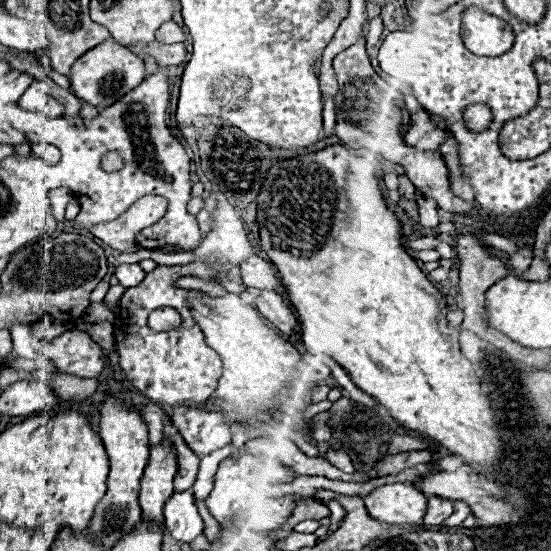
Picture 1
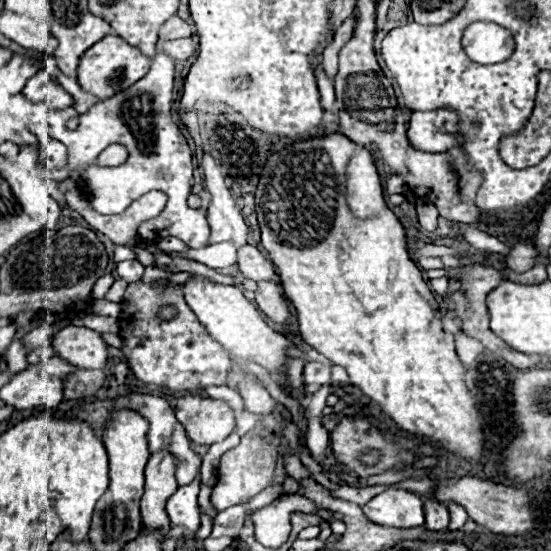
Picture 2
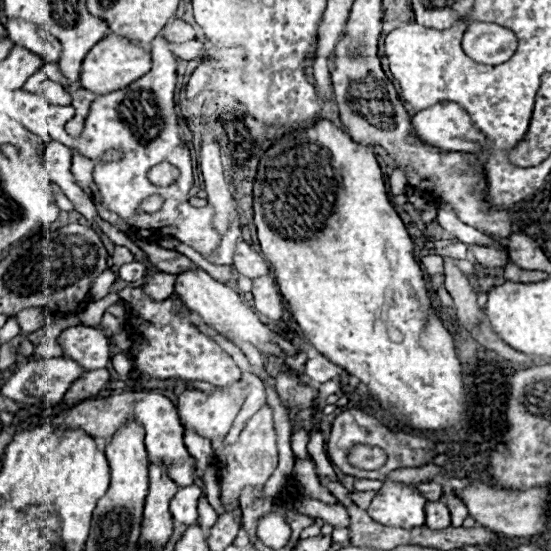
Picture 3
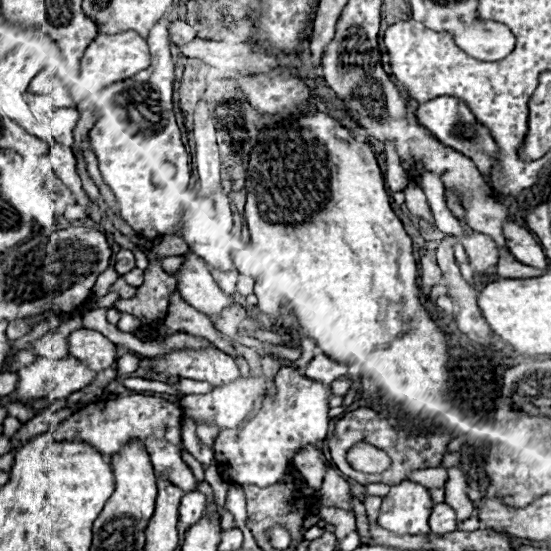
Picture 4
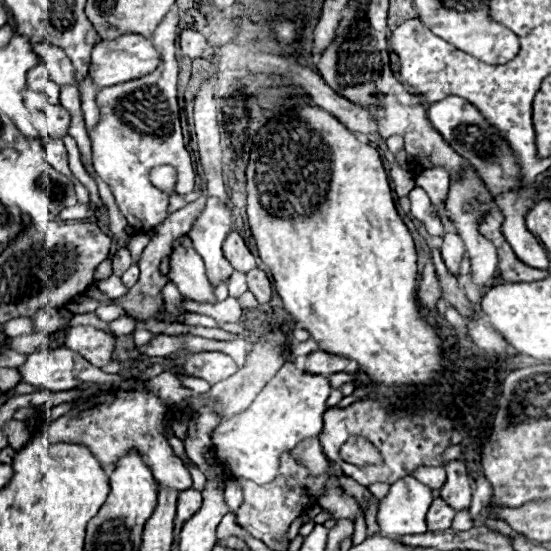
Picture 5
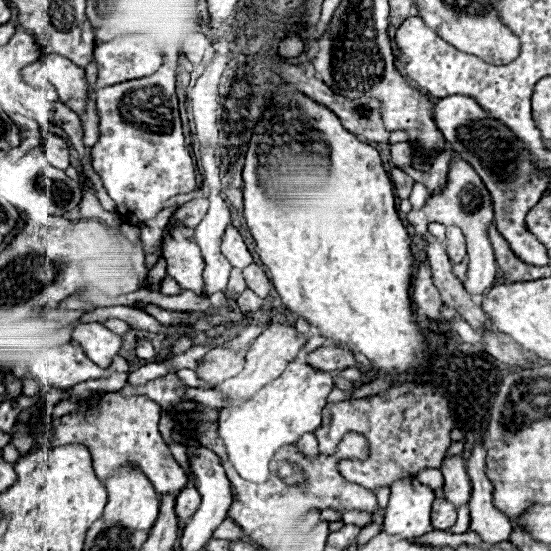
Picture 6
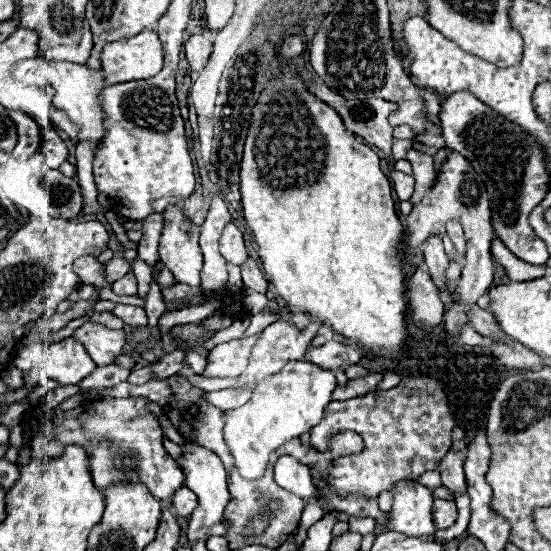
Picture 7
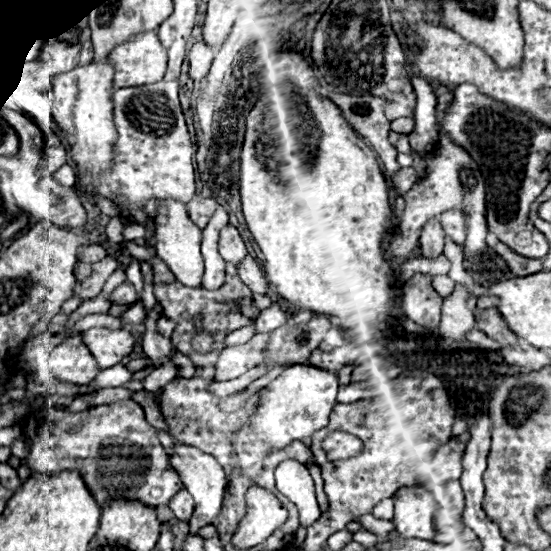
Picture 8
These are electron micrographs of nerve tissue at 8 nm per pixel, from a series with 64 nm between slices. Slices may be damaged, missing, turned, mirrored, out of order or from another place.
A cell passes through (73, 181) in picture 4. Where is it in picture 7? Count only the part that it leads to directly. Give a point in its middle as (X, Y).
(54, 148)

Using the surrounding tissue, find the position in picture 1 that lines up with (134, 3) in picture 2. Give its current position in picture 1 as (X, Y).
(132, 9)

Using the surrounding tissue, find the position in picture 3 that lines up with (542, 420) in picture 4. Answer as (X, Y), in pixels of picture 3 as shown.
(546, 423)

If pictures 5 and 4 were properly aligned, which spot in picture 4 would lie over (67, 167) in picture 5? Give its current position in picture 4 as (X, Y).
(71, 170)

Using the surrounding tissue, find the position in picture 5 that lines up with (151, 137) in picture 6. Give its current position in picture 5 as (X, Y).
(151, 137)

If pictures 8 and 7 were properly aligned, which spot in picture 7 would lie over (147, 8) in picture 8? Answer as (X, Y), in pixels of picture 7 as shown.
(145, 3)

